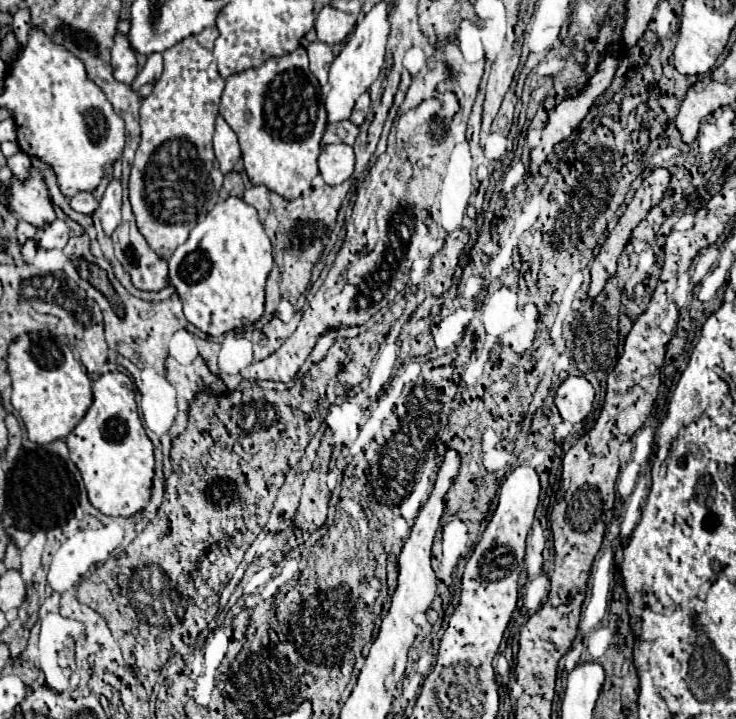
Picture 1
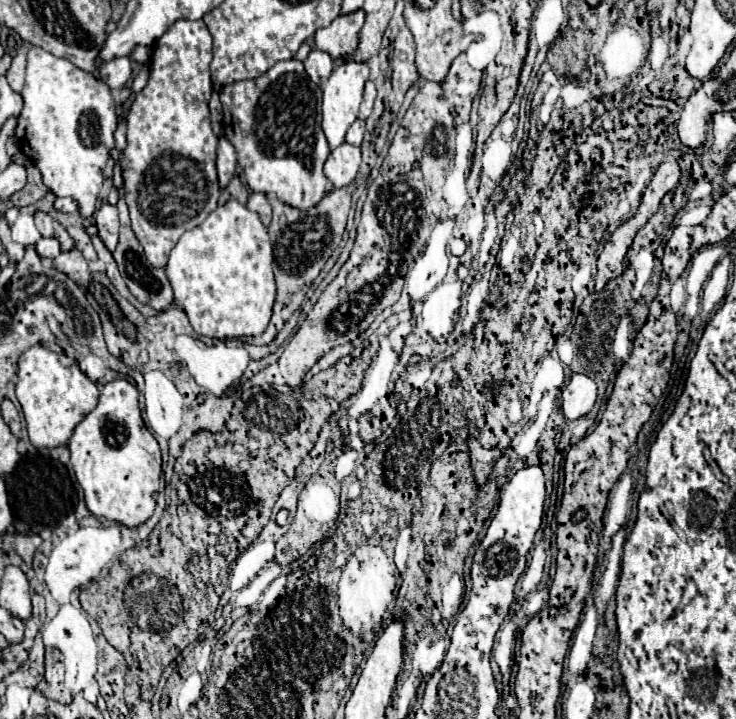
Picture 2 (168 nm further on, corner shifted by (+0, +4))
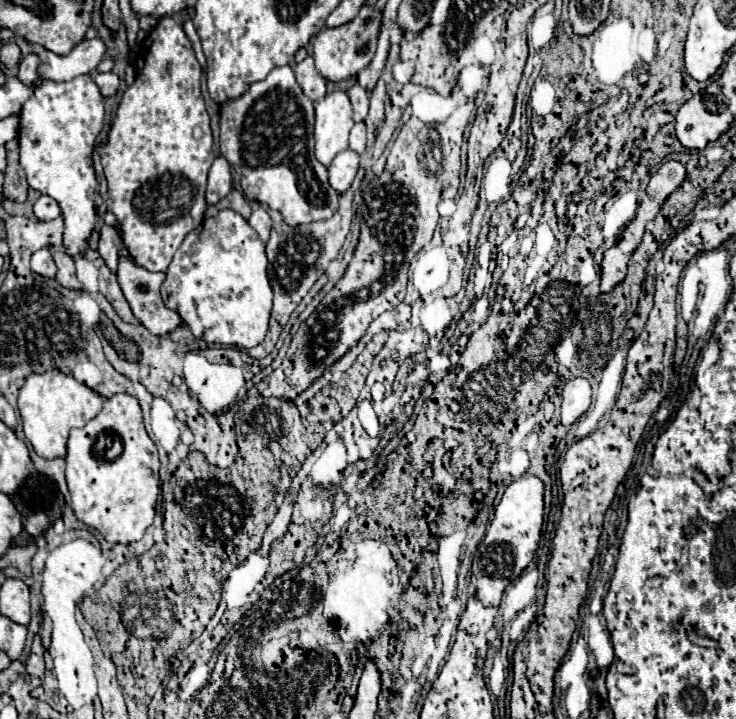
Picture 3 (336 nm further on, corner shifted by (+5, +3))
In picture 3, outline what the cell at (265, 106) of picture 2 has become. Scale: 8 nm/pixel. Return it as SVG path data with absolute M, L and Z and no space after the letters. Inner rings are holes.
M289 64L277 66L265 80L253 82L243 96L221 104L221 154L241 176L245 198L265 202L269 204L269 208L279 210L289 226L299 226L313 220L327 220L335 214L339 204L339 194L329 186L327 168L315 158L313 124L313 102L303 94Z

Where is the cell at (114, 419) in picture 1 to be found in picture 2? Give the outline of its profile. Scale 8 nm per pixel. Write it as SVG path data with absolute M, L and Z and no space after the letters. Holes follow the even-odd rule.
M126 379L102 385L98 405L78 423L68 441L72 467L84 489L88 511L130 529L152 517L162 475L160 447L142 421L138 395L136 385Z

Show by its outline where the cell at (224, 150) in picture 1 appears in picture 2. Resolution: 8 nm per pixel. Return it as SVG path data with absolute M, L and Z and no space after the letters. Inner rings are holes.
M220 137L220 143L218 143L216 169L218 169L220 189L226 189L230 179L236 175L236 151L234 151L232 143L226 137Z

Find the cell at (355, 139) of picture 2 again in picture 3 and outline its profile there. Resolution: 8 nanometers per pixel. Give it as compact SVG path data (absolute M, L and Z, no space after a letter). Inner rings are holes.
M363 122L353 126L351 136L349 136L349 148L355 150L357 154L361 154L365 150L365 124Z

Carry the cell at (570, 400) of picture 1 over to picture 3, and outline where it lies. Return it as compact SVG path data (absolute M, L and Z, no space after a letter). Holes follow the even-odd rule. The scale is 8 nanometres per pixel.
M571 378L563 388L561 424L571 426L591 404L591 386L585 378Z

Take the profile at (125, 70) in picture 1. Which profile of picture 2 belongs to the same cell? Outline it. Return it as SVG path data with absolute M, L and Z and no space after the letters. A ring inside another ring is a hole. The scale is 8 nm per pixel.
M128 57L112 59L98 69L98 75L110 89L122 89L126 85L126 81L132 77L130 59Z

